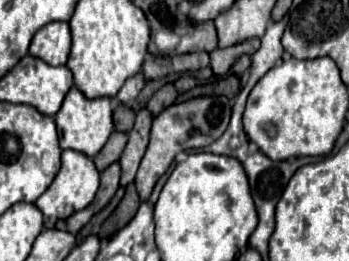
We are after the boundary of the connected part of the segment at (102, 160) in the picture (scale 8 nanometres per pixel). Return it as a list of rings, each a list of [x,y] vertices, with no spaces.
[[[112,132],[110,140],[106,142],[106,146],[100,150],[98,156],[94,156],[96,168],[102,172],[102,170],[106,170],[112,162],[116,162],[116,160],[120,158],[126,142],[128,142],[128,134],[126,134],[126,132]]]

